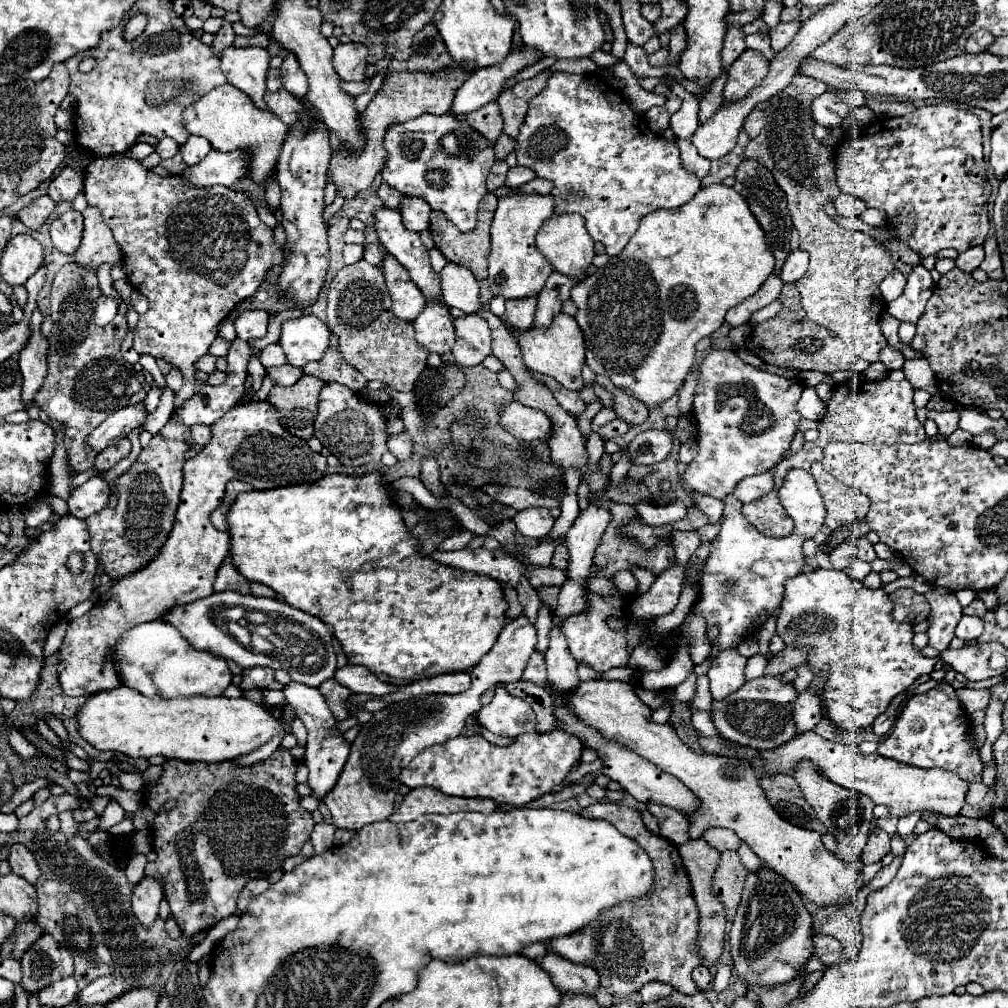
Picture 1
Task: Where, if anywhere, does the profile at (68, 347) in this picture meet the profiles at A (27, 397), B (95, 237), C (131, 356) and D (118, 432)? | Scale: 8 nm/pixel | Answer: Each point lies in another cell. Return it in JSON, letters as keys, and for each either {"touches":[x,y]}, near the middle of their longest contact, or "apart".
{"A":{"touches":[46,370]},"B":{"touches":[84,268]},"C":{"touches":[121,351]},"D":{"touches":[96,427]}}

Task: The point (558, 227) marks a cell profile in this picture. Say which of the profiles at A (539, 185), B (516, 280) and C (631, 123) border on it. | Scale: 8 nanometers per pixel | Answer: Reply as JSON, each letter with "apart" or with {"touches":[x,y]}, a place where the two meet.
{"A":"apart","B":{"touches":[536,246]},"C":{"touches":[584,222]}}

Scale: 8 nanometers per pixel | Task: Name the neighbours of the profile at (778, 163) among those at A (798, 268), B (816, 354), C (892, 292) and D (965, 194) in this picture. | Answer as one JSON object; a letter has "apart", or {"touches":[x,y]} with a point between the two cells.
{"A":{"touches":[808,262]},"B":{"touches":[814,322]},"C":{"touches":[880,284]},"D":{"touches":[836,176]}}

